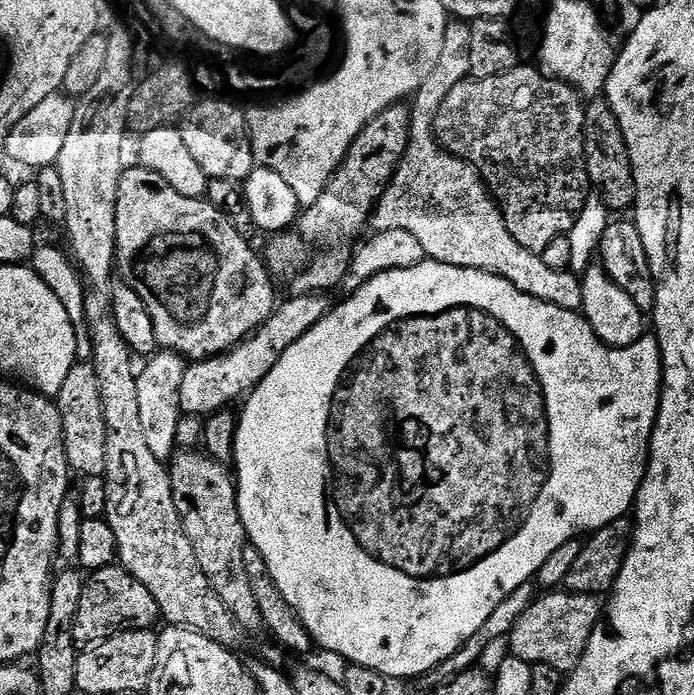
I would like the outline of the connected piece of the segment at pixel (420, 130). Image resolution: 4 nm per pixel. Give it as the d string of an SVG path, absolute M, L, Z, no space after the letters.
M431 111L412 112L408 148L404 151L400 167L392 175L392 183L379 202L378 212L388 212L392 204L404 212L404 216L400 216L391 229L396 234L408 233L408 224L404 224L404 220L420 216L420 232L411 234L431 259L442 264L453 264L455 268L483 268L495 276L512 280L514 274L511 270L500 265L508 256L504 248L517 247L504 214L476 167L440 147L432 129L433 124Z

